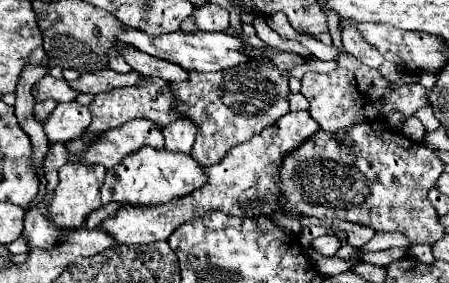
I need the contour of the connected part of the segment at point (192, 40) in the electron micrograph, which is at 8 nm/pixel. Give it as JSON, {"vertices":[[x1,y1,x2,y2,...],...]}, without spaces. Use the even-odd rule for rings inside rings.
{"vertices":[[125,26,121,30,121,34,117,36,117,40,143,50,151,56,157,56,161,60,169,60,173,64,179,64,185,70,197,70,197,72,217,72,235,64,243,64,249,60,247,54,241,52,241,40,235,36,227,36,223,32,187,32,187,30,177,30,177,32,169,32,169,34,161,34,161,36,147,36,143,30]]}

